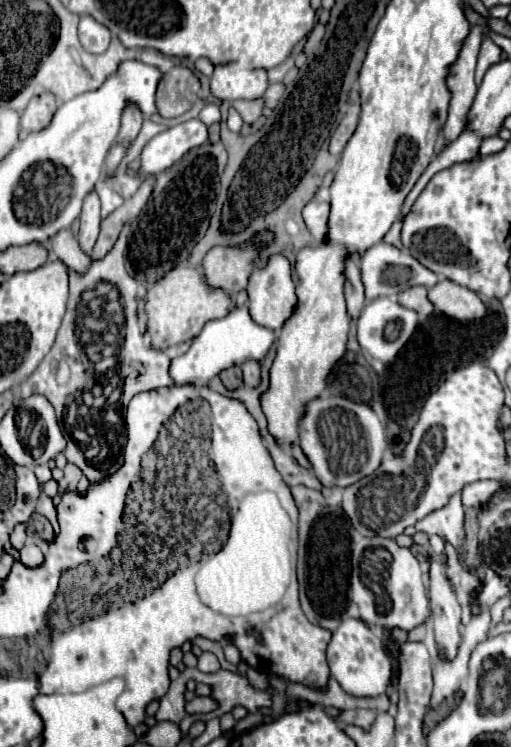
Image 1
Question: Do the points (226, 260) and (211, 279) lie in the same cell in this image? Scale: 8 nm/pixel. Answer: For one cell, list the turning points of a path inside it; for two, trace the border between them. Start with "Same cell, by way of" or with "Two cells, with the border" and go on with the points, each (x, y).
Same cell, by way of (218, 270)

